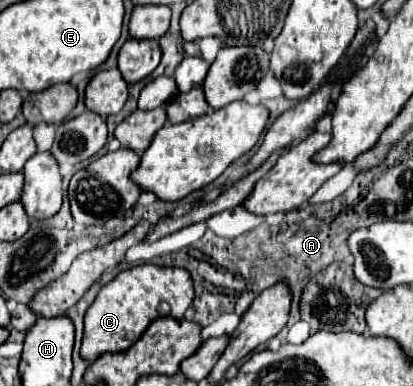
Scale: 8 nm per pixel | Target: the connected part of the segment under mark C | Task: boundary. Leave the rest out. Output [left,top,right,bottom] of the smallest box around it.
[81,264,193,362]

